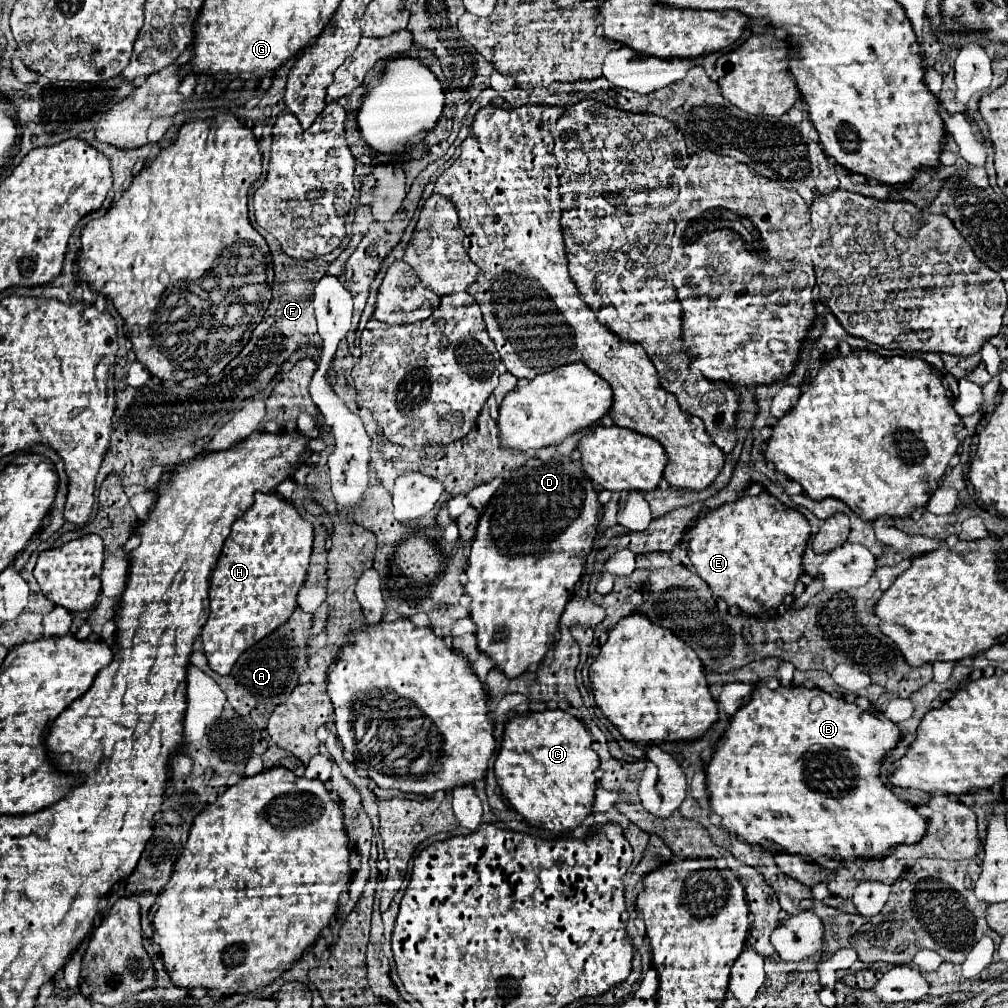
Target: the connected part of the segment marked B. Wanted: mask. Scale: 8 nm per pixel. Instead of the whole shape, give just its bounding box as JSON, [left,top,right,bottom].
[705,682,927,862]

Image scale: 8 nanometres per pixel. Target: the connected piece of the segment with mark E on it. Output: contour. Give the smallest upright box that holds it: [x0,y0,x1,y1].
[685,492,811,616]

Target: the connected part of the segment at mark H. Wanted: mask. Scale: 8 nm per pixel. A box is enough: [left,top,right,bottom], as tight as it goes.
[201,492,313,676]

